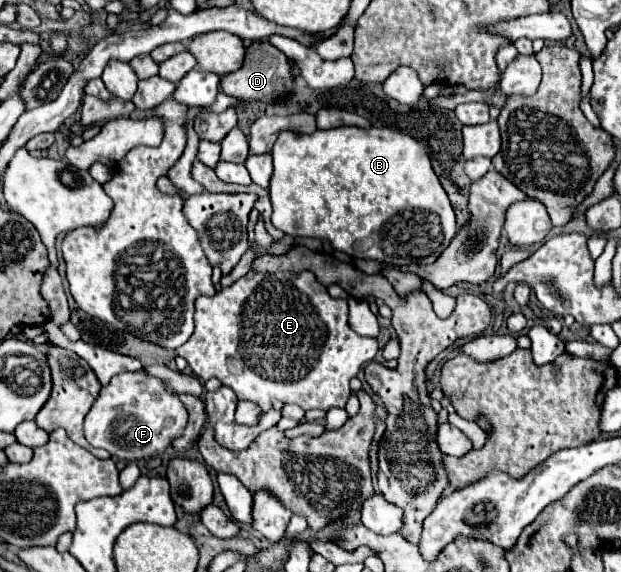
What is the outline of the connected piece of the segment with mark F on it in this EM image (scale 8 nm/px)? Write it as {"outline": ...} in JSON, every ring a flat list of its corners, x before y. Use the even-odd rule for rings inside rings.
{"outline":[[143,372,119,374,109,386,101,388,99,398,85,418,85,438,91,446,103,448,121,460,145,460,163,450,183,432,187,410,179,396,171,394,157,378,147,378]]}

